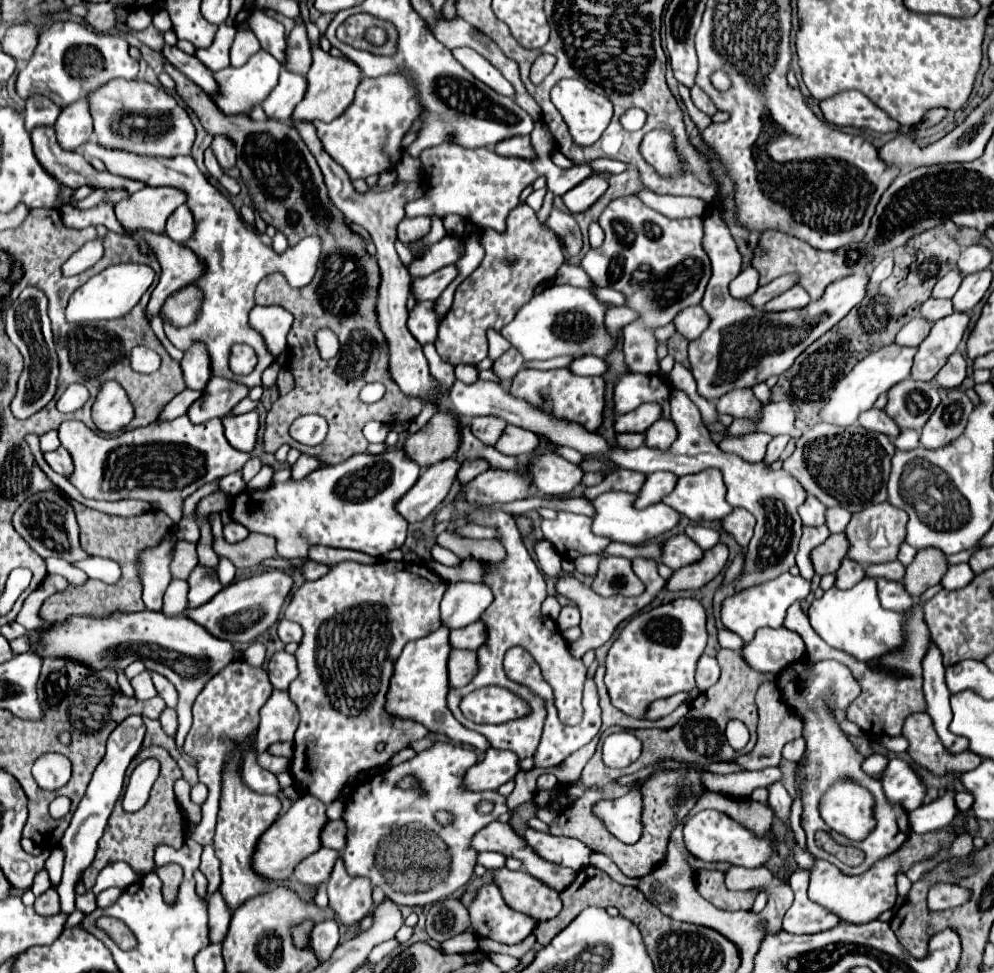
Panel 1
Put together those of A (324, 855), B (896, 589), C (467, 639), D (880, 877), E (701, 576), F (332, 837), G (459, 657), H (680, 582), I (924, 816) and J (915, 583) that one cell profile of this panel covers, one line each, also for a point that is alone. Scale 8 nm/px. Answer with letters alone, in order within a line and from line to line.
A
B
C
D
E H
F
G
I
J

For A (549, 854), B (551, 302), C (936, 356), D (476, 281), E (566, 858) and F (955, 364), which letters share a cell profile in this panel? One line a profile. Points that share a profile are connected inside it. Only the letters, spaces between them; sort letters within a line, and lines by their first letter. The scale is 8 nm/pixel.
A E
B
C
D
F

